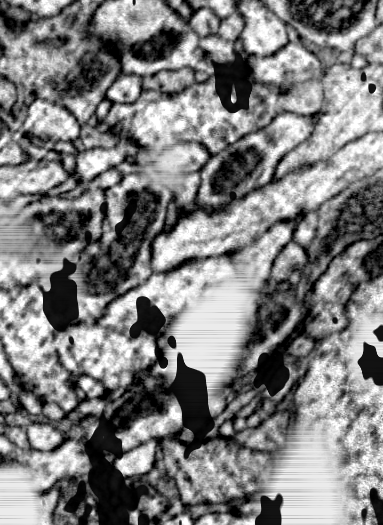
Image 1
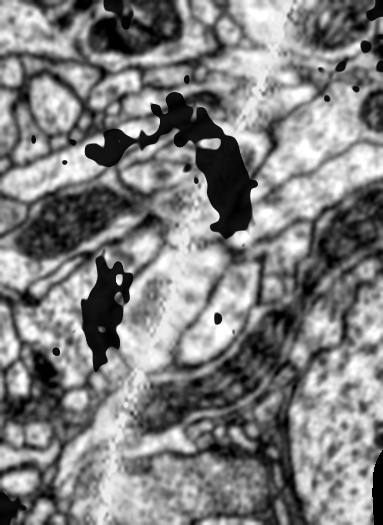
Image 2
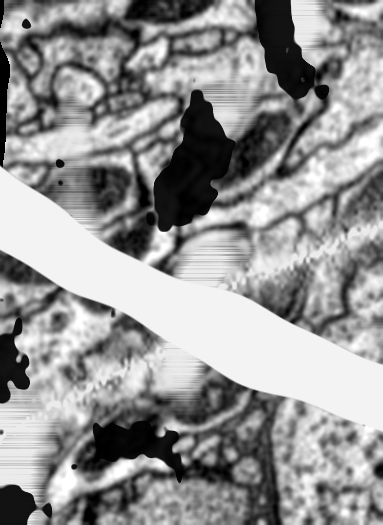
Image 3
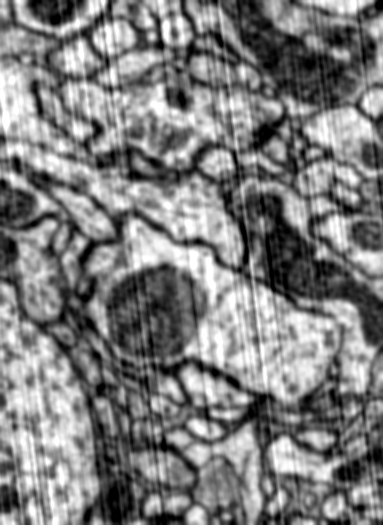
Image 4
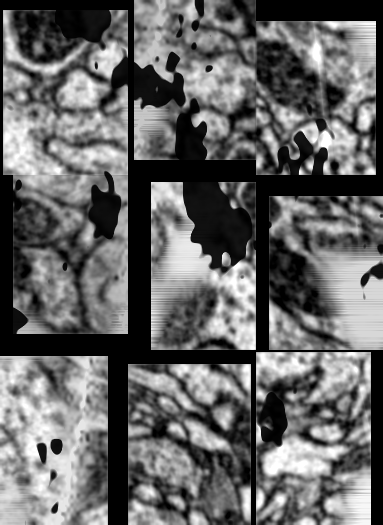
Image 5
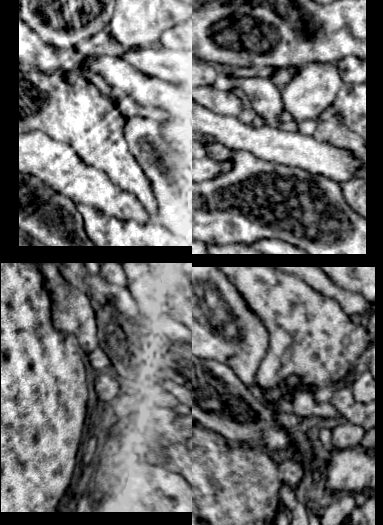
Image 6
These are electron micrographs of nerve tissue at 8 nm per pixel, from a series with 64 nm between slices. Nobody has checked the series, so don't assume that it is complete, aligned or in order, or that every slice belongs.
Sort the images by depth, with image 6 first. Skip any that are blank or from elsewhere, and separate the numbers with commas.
6, 2, 3, 1, 5, 4

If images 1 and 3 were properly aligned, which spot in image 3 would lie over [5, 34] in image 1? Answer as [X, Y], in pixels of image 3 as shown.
[27, 5]

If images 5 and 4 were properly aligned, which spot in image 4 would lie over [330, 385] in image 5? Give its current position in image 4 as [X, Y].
[338, 387]

